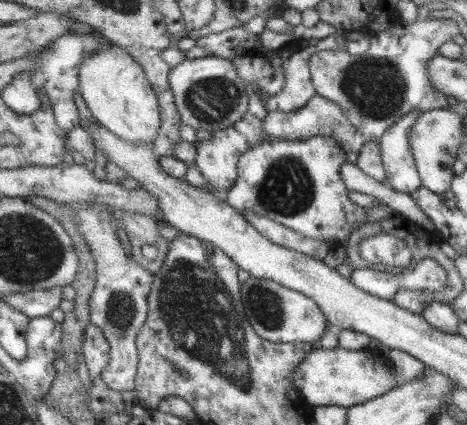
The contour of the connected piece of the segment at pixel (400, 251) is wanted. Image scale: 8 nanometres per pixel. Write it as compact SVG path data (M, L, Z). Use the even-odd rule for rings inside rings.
M379 233L367 237L359 245L359 254L362 259L373 264L385 264L387 267L406 267L413 259L409 242L400 235Z

